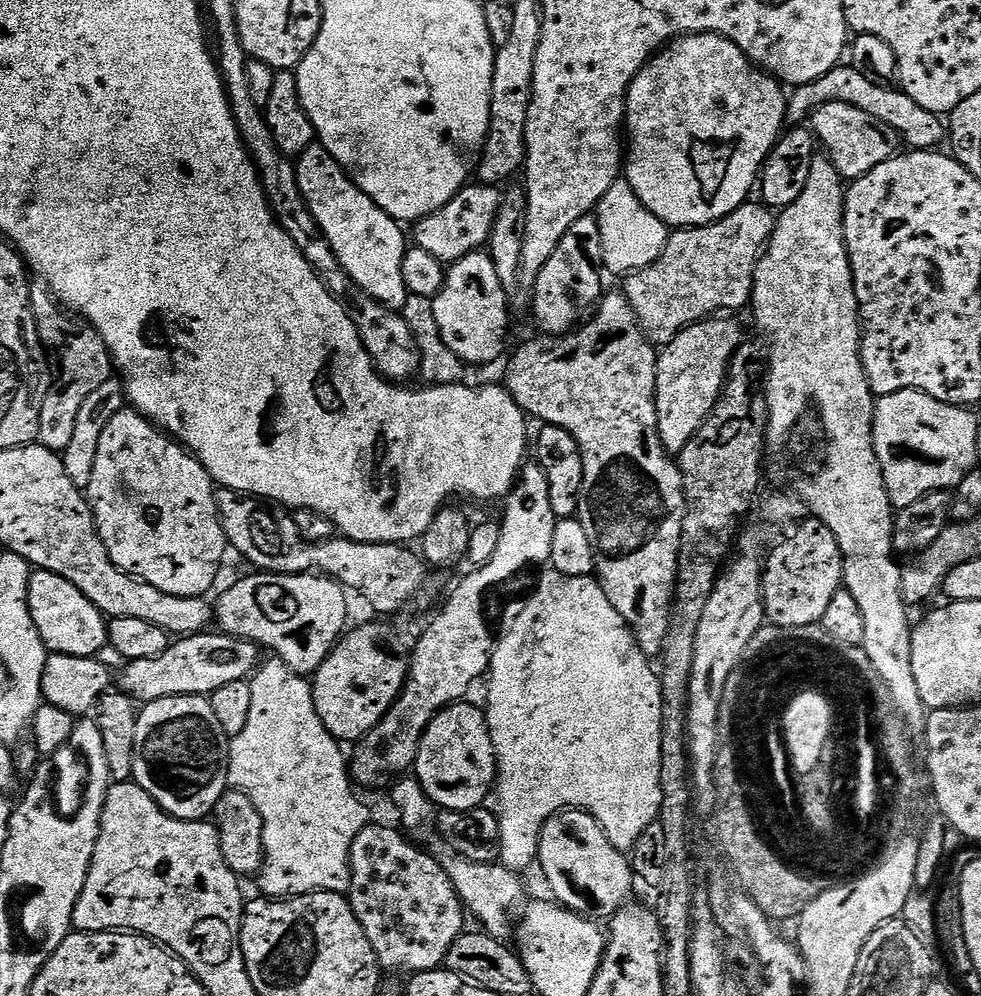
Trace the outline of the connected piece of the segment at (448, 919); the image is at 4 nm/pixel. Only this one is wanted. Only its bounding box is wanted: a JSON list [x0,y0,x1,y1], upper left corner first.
[346,822,466,973]

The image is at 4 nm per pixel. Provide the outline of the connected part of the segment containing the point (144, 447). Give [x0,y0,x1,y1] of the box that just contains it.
[86,410,226,597]

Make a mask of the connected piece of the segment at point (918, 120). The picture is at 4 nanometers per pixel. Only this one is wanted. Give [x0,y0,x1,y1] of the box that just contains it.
[787,66,946,150]

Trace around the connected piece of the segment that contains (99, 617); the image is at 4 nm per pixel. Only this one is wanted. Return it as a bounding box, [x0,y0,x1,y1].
[28,571,108,658]

